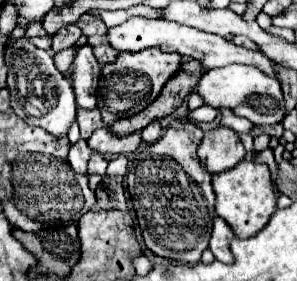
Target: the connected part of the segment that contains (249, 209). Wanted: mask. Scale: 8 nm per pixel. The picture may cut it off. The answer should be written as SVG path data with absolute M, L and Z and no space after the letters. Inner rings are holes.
M243 160L239 162L239 166L215 176L213 190L217 196L217 216L231 226L237 238L251 238L255 236L255 232L261 232L267 226L273 212L277 210L277 192L273 188L267 164Z

